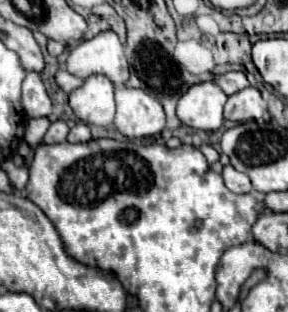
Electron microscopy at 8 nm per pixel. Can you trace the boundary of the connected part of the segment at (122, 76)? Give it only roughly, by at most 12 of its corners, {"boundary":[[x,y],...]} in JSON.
{"boundary":[[115,32],[75,46],[65,62],[79,78],[129,80],[129,64]]}

